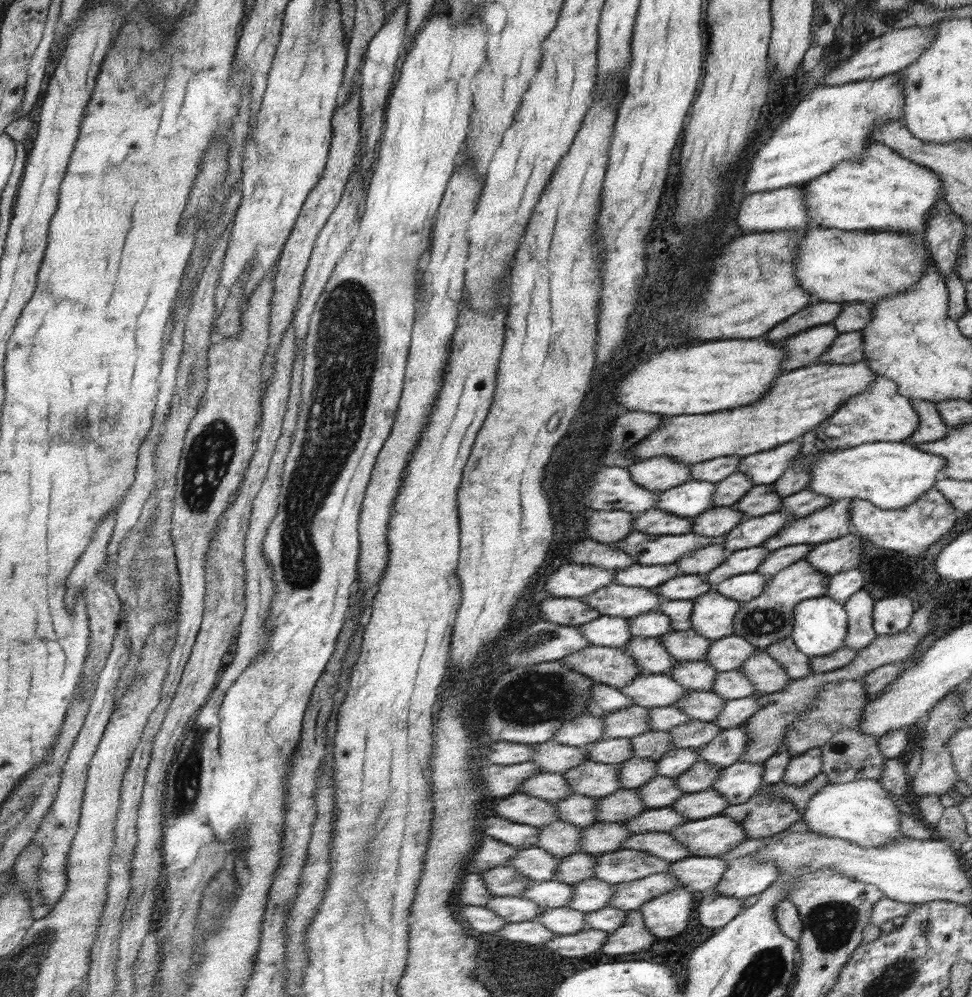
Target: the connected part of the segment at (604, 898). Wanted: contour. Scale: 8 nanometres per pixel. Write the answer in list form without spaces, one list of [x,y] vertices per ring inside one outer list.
[[[596,877],[572,884],[574,887],[572,890],[573,898],[568,907],[583,913],[602,910],[602,908],[608,907],[610,900],[614,897],[615,890],[612,886],[613,884]]]

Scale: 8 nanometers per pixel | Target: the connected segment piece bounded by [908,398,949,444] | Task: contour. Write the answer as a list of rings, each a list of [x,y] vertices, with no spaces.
[[[910,398],[910,403],[920,417],[920,425],[916,432],[910,436],[909,441],[912,441],[913,444],[936,442],[948,434],[949,427],[941,420],[936,403],[918,400],[918,398]]]

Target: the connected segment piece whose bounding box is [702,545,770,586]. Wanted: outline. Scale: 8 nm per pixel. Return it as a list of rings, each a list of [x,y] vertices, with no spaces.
[[[762,545],[738,550],[730,553],[728,558],[726,558],[726,562],[722,562],[718,568],[714,568],[713,571],[702,575],[702,577],[706,579],[706,583],[710,583],[710,586],[715,586],[739,574],[756,572],[756,568],[762,564],[762,560],[768,554],[770,554],[770,551],[766,547],[762,547]]]

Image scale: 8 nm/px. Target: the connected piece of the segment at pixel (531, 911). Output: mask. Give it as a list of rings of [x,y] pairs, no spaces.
[[[494,896],[486,908],[494,911],[502,920],[510,922],[534,921],[545,908],[526,898],[512,896]]]

